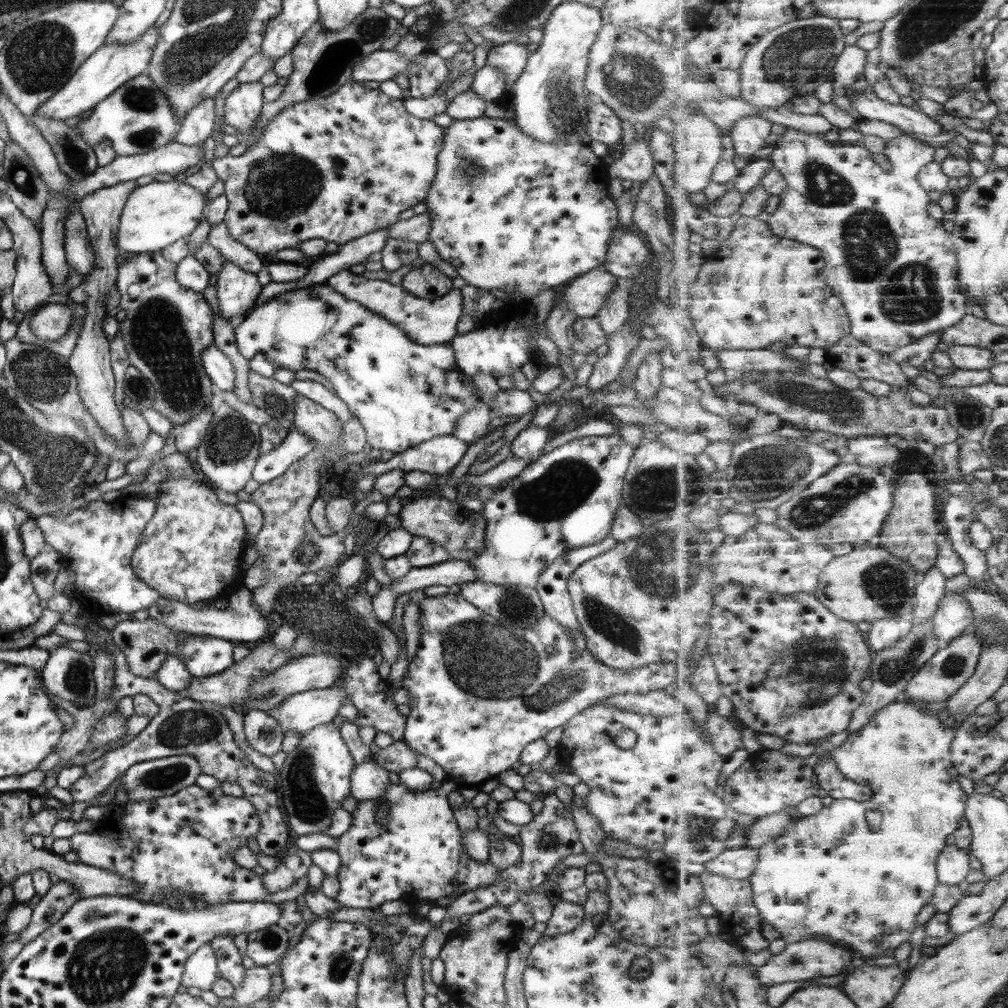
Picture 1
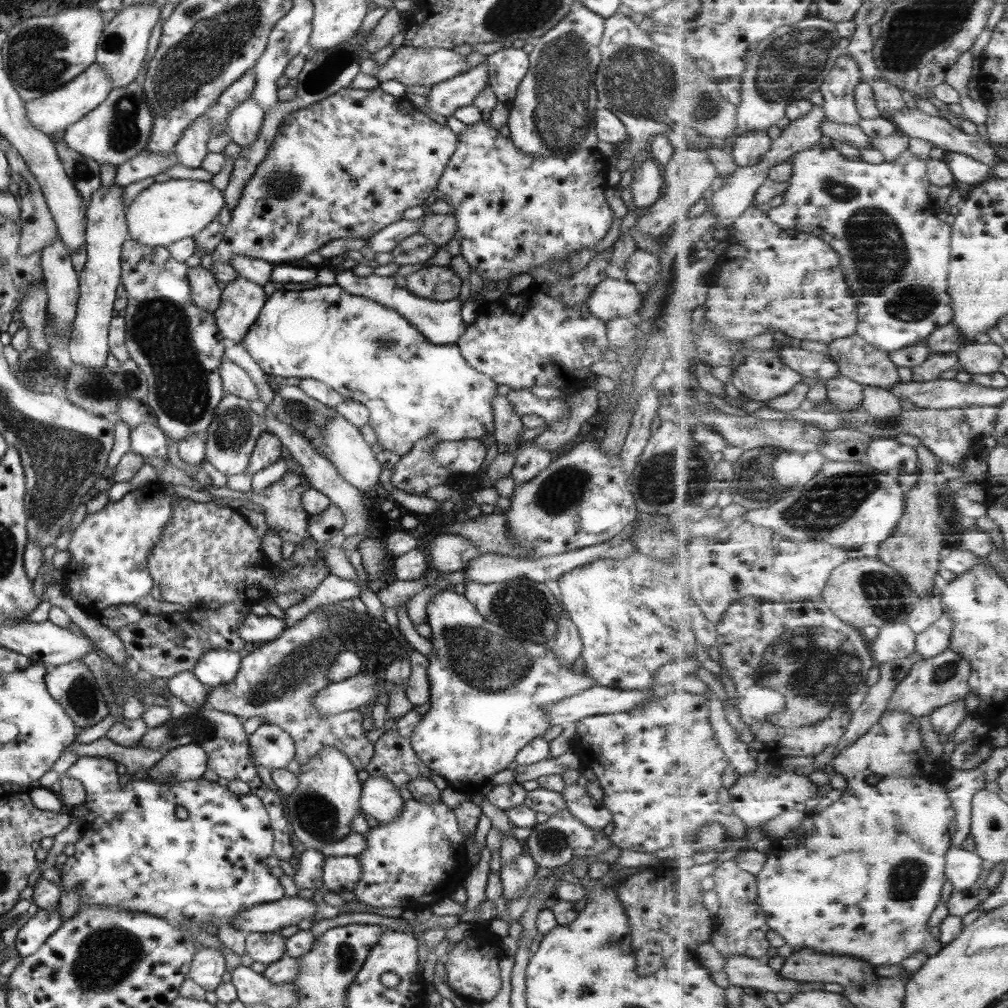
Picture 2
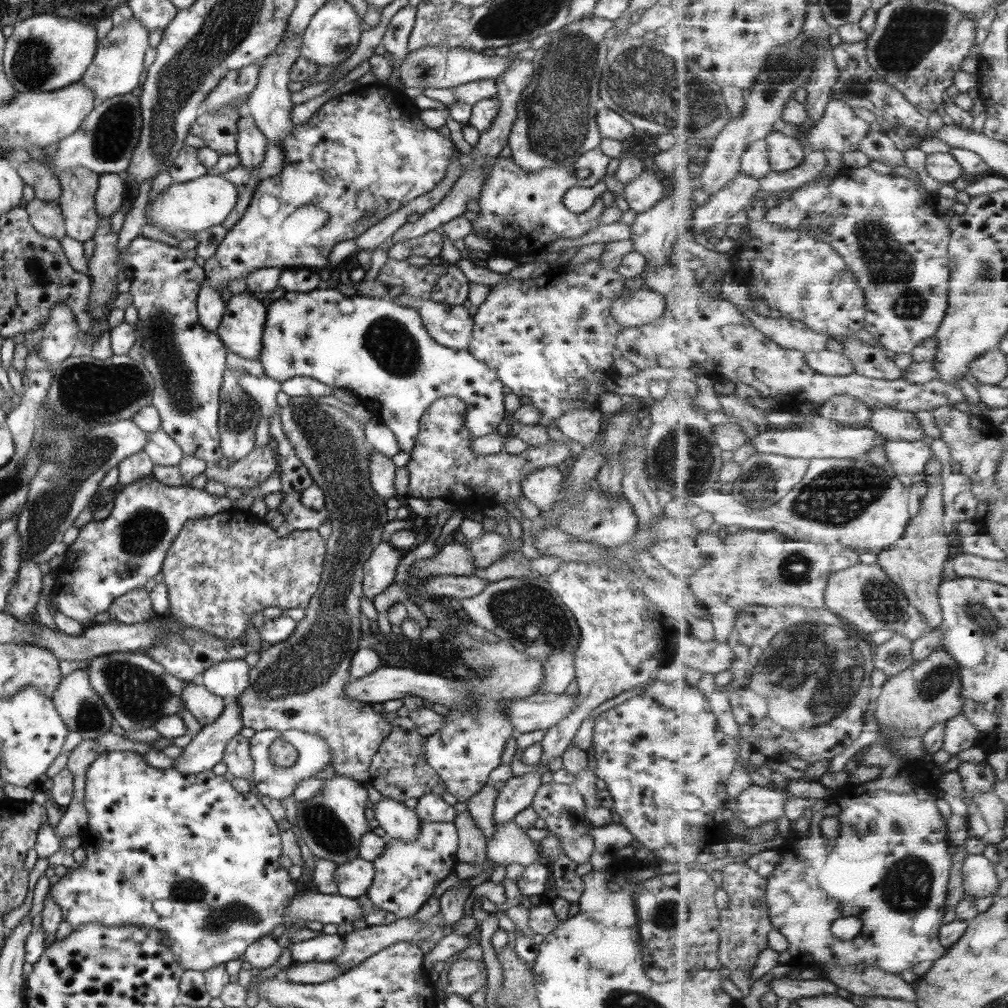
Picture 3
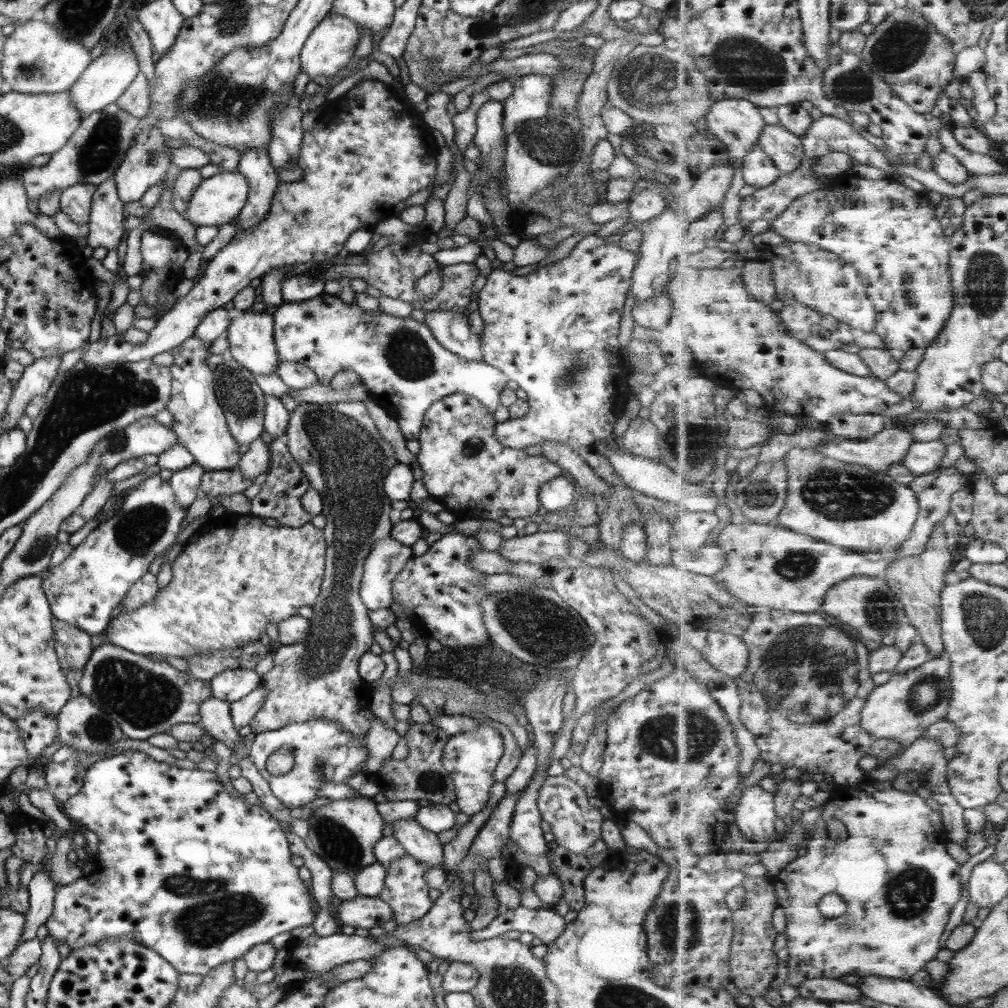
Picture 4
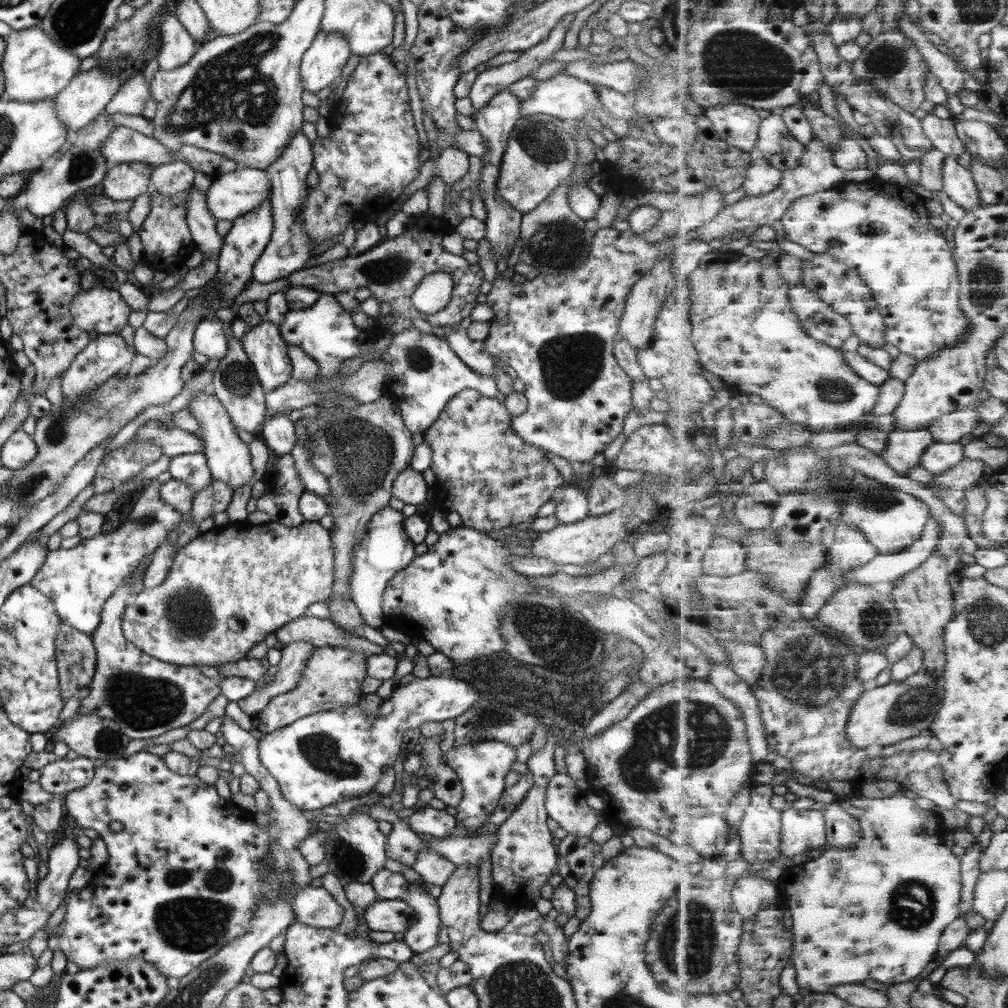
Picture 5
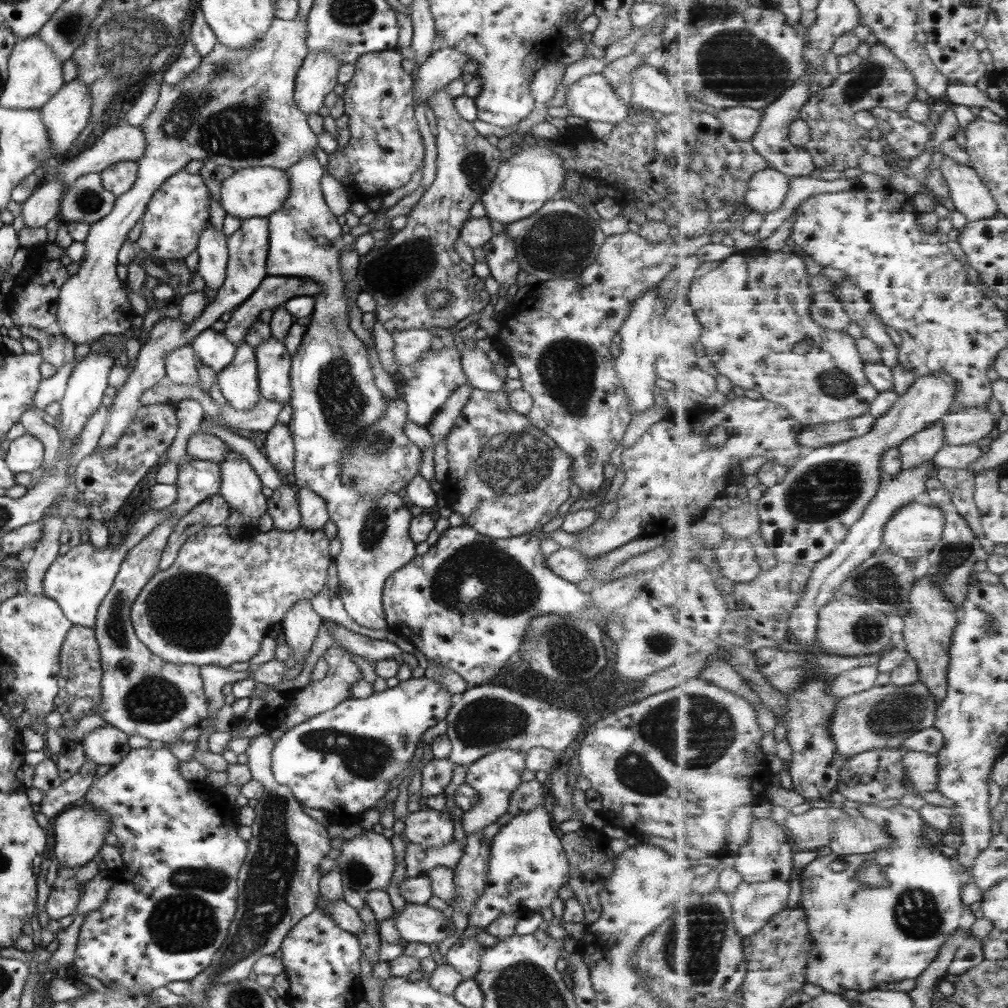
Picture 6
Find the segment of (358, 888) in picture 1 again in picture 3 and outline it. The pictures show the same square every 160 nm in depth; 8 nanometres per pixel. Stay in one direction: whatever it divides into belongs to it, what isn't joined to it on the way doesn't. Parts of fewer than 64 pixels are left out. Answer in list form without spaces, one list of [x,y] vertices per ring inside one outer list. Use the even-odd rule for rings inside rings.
[[[420,820],[419,832],[410,841],[386,836],[383,850],[370,862],[374,874],[366,897],[374,907],[391,912],[397,919],[413,916],[432,896],[438,882],[454,872],[457,847],[458,836],[453,821]]]

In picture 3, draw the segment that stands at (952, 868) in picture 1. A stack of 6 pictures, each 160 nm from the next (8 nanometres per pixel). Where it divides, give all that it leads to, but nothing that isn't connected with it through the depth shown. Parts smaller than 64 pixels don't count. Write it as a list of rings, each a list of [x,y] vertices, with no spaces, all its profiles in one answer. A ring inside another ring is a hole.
[[[969,853],[963,861],[962,871],[964,889],[972,898],[991,896],[995,882],[999,882],[995,863],[983,854]]]

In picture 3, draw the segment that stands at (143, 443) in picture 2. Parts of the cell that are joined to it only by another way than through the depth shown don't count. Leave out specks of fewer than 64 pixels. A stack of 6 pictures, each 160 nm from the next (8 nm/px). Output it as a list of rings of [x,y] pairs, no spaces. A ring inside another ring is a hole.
[[[163,430],[146,433],[146,443],[142,451],[148,455],[155,465],[173,466],[182,457],[182,450]]]

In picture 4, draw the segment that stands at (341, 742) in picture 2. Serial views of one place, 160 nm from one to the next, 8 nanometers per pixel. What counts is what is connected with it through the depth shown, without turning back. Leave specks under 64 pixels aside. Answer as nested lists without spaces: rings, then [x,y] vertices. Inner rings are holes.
[[[299,402],[288,412],[284,441],[291,458],[305,473],[309,486],[321,497],[321,516],[325,518],[322,535],[325,541],[324,571],[319,595],[311,606],[313,616],[309,618],[309,632],[301,644],[280,646],[272,654],[273,668],[259,677],[258,686],[264,688],[263,702],[250,718],[248,726],[254,734],[283,729],[292,722],[307,722],[317,718],[334,720],[341,724],[355,741],[364,743],[372,713],[369,710],[372,690],[359,678],[358,661],[365,652],[374,649],[372,625],[359,597],[360,580],[364,571],[364,560],[375,542],[390,534],[389,521],[391,500],[383,492],[383,479],[396,462],[392,446],[377,432],[375,425],[362,402],[337,402],[337,404],[305,404]]]

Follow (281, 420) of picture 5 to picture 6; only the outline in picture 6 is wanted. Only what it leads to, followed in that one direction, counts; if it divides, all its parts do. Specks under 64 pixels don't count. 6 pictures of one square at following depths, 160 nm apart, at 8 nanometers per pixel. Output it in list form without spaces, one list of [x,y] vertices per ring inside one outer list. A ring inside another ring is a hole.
[[[275,423],[265,433],[263,448],[265,448],[266,459],[275,470],[279,470],[279,474],[292,472],[294,444],[287,424]]]

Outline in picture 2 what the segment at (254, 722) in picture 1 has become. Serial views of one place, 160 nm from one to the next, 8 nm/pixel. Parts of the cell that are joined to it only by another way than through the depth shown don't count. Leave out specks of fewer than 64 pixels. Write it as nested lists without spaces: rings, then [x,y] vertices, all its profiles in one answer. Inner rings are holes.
[[[269,723],[261,725],[248,736],[248,746],[255,762],[265,768],[280,769],[294,757],[294,742],[281,728]]]

